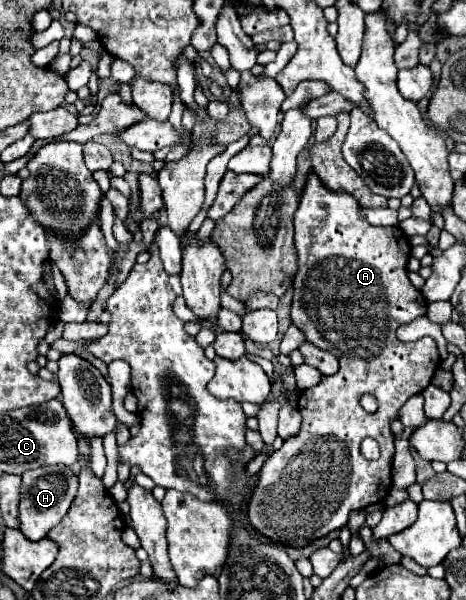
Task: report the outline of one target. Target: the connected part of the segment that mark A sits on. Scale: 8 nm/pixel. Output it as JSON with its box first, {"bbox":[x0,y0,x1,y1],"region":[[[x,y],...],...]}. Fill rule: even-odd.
{"bbox":[247,173,441,547],"region":[[[313,173],[305,183],[301,203],[295,213],[295,247],[299,253],[299,271],[293,281],[293,325],[305,333],[309,343],[337,353],[341,369],[335,375],[323,377],[317,387],[301,391],[301,433],[293,441],[285,441],[283,447],[265,461],[247,505],[249,525],[263,537],[285,547],[305,547],[311,541],[345,527],[351,511],[365,509],[387,497],[393,487],[391,469],[395,455],[389,421],[399,415],[399,409],[409,397],[421,393],[431,383],[441,363],[437,343],[431,337],[421,337],[413,343],[403,343],[395,337],[397,327],[427,313],[425,297],[407,277],[411,245],[399,227],[375,227],[367,223],[355,197],[323,189],[321,181]],[[363,393],[377,397],[377,413],[367,413],[359,405],[359,397]],[[365,437],[373,437],[381,447],[381,457],[377,461],[369,461],[361,455],[359,447]]]}

